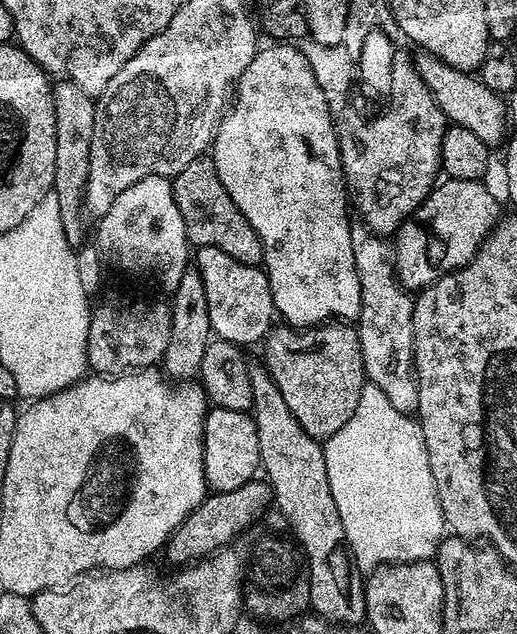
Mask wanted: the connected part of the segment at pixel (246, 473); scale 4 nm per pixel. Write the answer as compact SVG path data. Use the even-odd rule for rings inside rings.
M213 406L205 415L203 428L203 472L205 485L213 492L231 492L258 477L259 432L252 413Z

